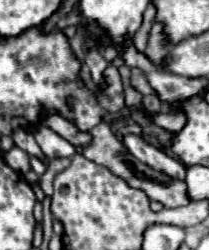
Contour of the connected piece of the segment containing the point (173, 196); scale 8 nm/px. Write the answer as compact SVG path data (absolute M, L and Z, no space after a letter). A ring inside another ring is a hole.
M102 121L100 125L96 125L92 131L92 137L94 141L84 147L84 157L88 157L90 161L98 163L98 165L104 165L108 167L114 175L122 177L128 181L130 187L136 187L136 189L142 189L152 201L160 201L164 207L182 207L182 205L188 205L188 195L186 195L186 183L184 181L178 181L178 179L170 179L154 169L150 169L148 165L140 163L138 159L134 159L130 153L124 153L122 149L122 143L116 139L116 135L112 133L112 123L110 121Z

